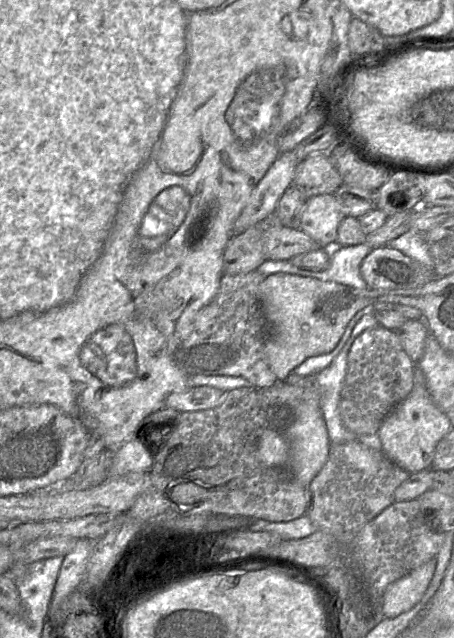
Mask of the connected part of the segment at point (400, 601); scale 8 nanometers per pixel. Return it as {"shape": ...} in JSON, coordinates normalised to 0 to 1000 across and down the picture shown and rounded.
{"shape":[[[954,875],[857,915],[844,933],[848,969],[870,969],[907,955],[932,936],[960,892]]]}

